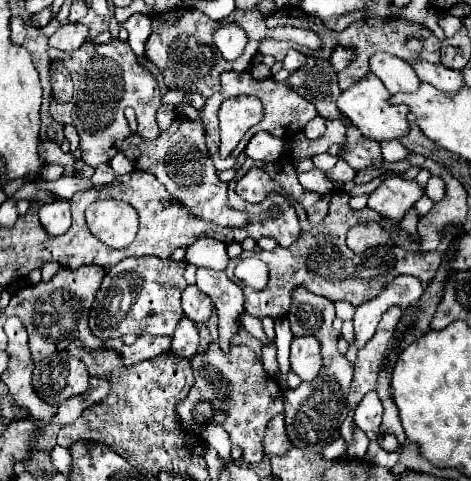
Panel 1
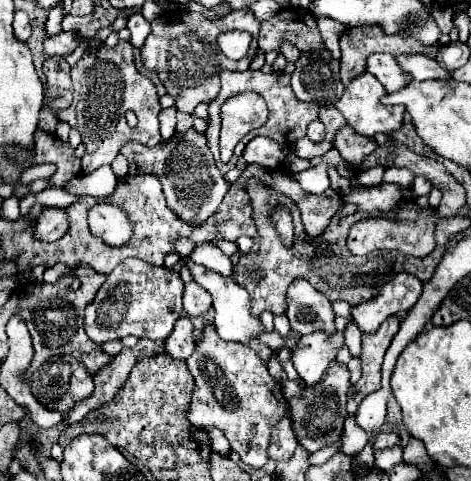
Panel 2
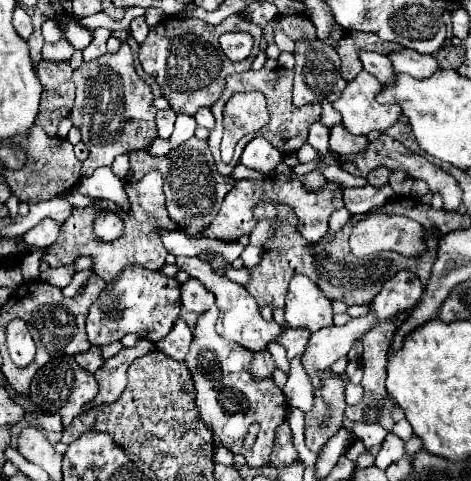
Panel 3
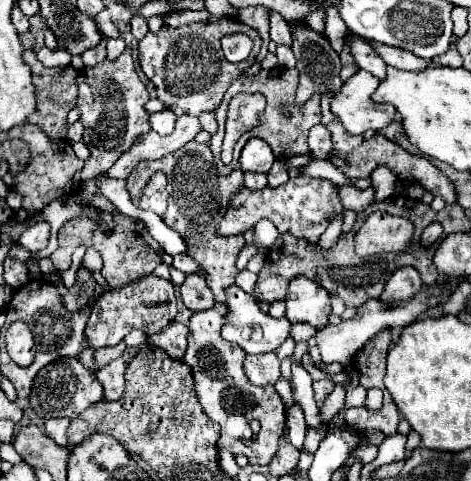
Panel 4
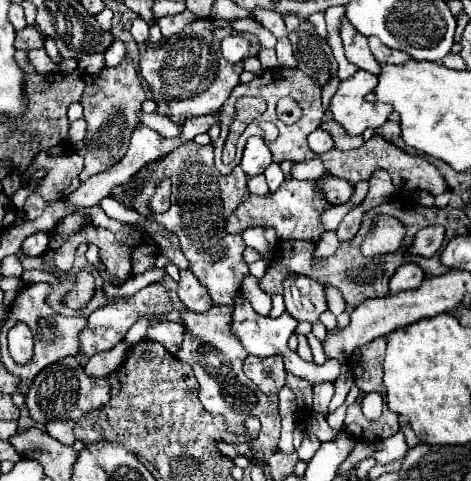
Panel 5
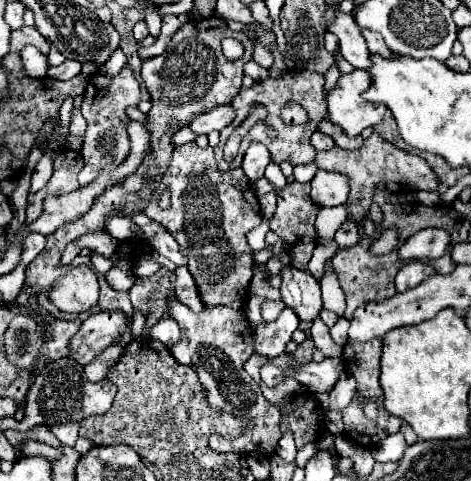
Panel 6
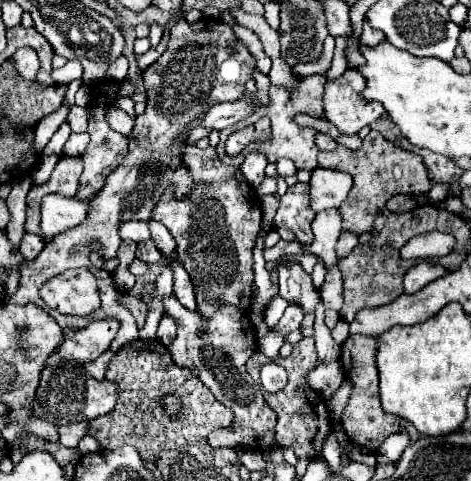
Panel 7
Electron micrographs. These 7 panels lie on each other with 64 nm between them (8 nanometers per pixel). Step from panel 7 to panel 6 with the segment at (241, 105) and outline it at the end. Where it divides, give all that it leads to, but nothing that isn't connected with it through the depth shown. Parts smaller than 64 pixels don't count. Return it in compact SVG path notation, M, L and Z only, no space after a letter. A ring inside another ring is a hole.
M230 104L212 108L212 110L204 112L202 116L196 116L190 124L190 130L194 134L208 134L212 130L222 130L228 122L232 122L232 118L234 118L234 110Z

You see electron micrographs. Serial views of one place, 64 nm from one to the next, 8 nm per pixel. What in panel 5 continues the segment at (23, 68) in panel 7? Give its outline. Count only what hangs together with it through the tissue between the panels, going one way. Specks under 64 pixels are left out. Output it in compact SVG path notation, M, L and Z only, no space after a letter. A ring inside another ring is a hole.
M40 48L40 50L30 50L30 52L28 52L28 58L30 58L32 66L34 66L38 72L52 72L52 70L56 70L56 68L60 66L58 62L54 62L54 60L46 54L44 48Z

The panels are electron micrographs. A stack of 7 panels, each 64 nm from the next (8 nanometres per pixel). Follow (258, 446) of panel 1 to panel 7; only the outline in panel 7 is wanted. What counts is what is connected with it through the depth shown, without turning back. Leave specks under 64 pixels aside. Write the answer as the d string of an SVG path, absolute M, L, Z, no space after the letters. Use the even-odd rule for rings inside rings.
M170 296L164 300L164 310L168 316L174 318L174 322L178 324L178 338L168 346L172 360L178 366L190 368L212 392L212 396L228 406L234 412L234 424L232 430L214 430L208 436L208 442L212 448L240 448L246 446L250 450L258 450L258 452L268 452L270 448L274 448L274 428L276 428L276 412L266 404L262 392L258 390L258 384L252 380L252 376L246 372L246 360L252 356L252 352L256 350L256 328L254 324L248 320L246 312L238 310L236 306L220 306L220 310L216 310L216 314L212 318L204 318L200 312L190 312L188 308L180 306L180 302Z

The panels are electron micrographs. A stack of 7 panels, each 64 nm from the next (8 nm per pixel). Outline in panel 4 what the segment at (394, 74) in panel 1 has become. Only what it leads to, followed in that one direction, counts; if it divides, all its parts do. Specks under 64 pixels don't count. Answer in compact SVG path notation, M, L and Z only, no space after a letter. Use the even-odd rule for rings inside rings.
M354 38L352 42L352 56L356 60L356 64L362 70L368 70L370 74L374 74L378 80L386 78L386 62L382 60L382 56L378 56L378 52L374 52L372 46L368 46L362 38Z

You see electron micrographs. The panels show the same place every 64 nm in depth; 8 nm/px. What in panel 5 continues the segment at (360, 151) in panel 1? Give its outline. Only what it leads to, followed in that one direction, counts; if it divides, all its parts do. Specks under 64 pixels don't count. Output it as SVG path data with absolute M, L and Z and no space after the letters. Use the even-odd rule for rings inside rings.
M324 120L322 126L334 138L334 146L338 150L354 150L354 148L360 148L364 142L362 136L348 136L344 132L344 128L340 128L340 124L336 124L336 120Z

